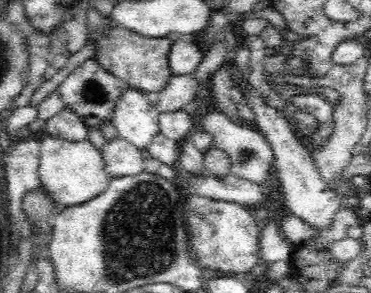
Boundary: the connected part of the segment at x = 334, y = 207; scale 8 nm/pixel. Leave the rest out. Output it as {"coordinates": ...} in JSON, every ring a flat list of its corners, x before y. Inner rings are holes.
{"coordinates":[[255,88,244,89,244,107,248,116,253,117,259,131,271,144,275,157,273,176,280,181,280,189,284,195,284,203,290,213,299,217,306,225,326,231,334,225,334,215,348,203,334,190,330,189,322,179,314,158,306,147,297,139,296,129,284,117,284,111,270,107]]}

